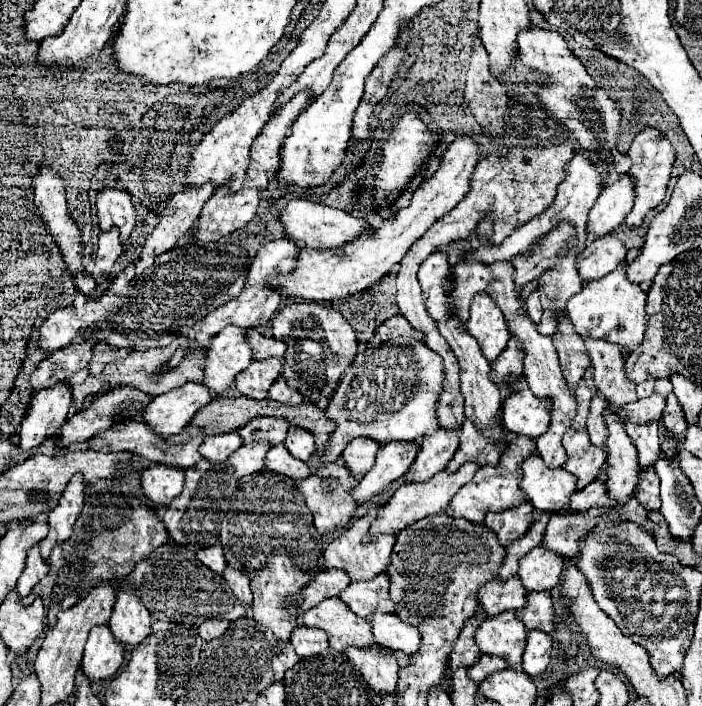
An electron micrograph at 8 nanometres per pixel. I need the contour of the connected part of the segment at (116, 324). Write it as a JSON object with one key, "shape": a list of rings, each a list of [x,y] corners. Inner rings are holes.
{"shape":[[[217,241],[205,247],[191,245],[185,249],[171,249],[159,255],[155,265],[145,269],[137,281],[133,281],[135,265],[131,263],[101,297],[87,301],[79,309],[69,305],[47,315],[39,329],[41,335],[37,345],[41,351],[53,353],[69,345],[77,333],[89,331],[99,341],[113,347],[127,347],[135,351],[165,347],[167,339],[171,341],[179,329],[195,325],[223,301],[235,299],[241,293],[249,271],[249,261],[251,259],[243,249]],[[93,323],[101,323],[101,329],[91,331]]]}

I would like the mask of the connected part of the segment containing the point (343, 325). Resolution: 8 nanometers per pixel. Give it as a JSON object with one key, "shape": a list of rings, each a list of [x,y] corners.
{"shape":[[[291,303],[273,317],[271,331],[273,339],[287,343],[281,377],[287,379],[289,387],[295,387],[309,403],[329,399],[339,385],[339,379],[343,379],[345,369],[353,363],[359,345],[353,327],[343,315],[319,303]]]}

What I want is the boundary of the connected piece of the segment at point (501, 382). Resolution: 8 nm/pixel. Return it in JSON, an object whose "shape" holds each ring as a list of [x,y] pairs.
{"shape":[[[511,335],[503,355],[491,363],[491,381],[497,387],[507,387],[509,379],[519,379],[523,375],[523,347],[519,347],[519,341],[515,335]]]}

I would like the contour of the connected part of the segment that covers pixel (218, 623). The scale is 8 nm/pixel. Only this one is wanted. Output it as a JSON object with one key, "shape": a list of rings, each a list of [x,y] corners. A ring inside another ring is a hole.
{"shape":[[[207,619],[205,623],[199,625],[199,635],[209,641],[209,639],[215,639],[215,637],[221,637],[229,627],[229,621],[225,619]]]}

